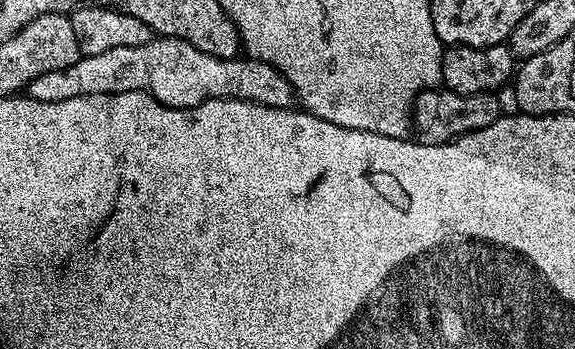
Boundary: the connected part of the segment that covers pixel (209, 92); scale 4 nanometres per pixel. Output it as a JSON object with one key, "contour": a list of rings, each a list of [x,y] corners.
{"contour":[[[154,37],[146,45],[134,45],[122,49],[106,49],[106,53],[81,55],[70,69],[54,69],[54,73],[42,73],[42,77],[34,77],[26,88],[27,98],[49,103],[50,101],[70,101],[74,97],[87,95],[113,95],[114,93],[130,93],[144,91],[153,95],[165,107],[196,107],[207,99],[241,99],[247,103],[261,103],[267,107],[297,106],[296,90],[274,69],[274,65],[266,65],[251,57],[223,59],[210,53],[202,53],[181,39]]]}

